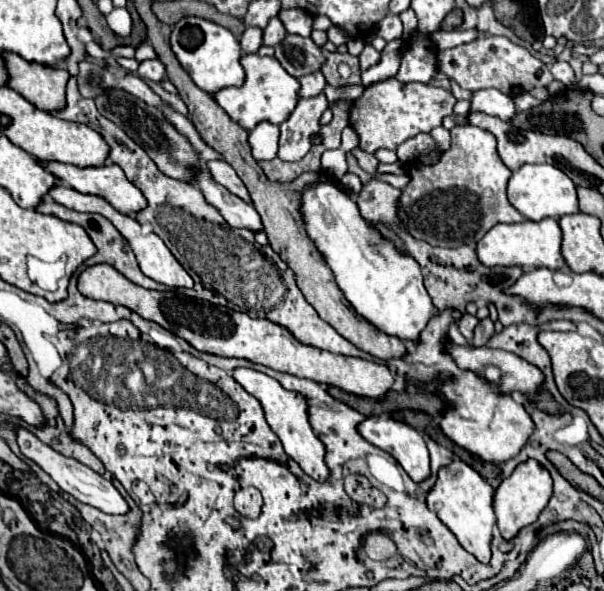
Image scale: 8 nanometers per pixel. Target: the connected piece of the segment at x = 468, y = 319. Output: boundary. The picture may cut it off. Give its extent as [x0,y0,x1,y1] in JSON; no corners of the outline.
[458,314,478,340]

